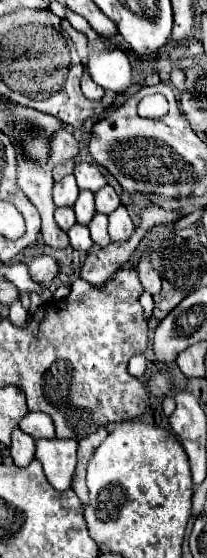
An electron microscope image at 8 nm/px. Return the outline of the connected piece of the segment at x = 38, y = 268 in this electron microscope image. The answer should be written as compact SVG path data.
M37 256L29 262L29 272L31 272L31 278L35 282L43 282L45 286L59 274L59 264L53 256Z

